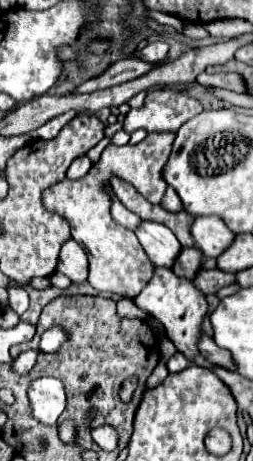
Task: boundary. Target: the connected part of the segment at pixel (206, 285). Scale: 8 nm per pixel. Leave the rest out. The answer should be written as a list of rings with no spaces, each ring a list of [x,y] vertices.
[[[200,270],[194,278],[194,286],[200,288],[204,294],[216,294],[222,286],[236,284],[236,276],[222,272],[222,270]]]

